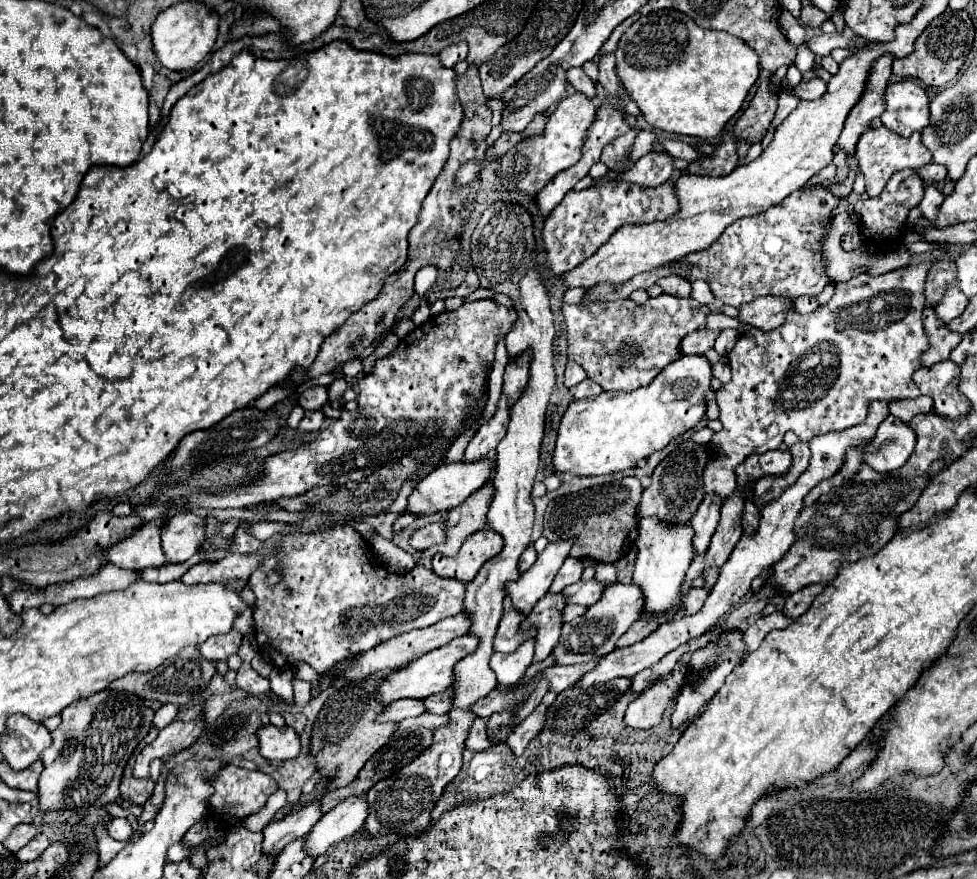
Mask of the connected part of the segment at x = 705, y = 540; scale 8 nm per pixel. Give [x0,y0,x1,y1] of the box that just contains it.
[690,495,724,553]

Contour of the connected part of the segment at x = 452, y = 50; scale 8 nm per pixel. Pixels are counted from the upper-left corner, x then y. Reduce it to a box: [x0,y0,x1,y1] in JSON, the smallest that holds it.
[438,43,466,67]

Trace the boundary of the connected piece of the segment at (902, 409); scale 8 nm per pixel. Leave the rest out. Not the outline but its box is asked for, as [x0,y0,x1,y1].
[888,395,932,423]

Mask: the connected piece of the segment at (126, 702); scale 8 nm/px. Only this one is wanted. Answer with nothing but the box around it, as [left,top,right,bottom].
[38,689,152,813]

